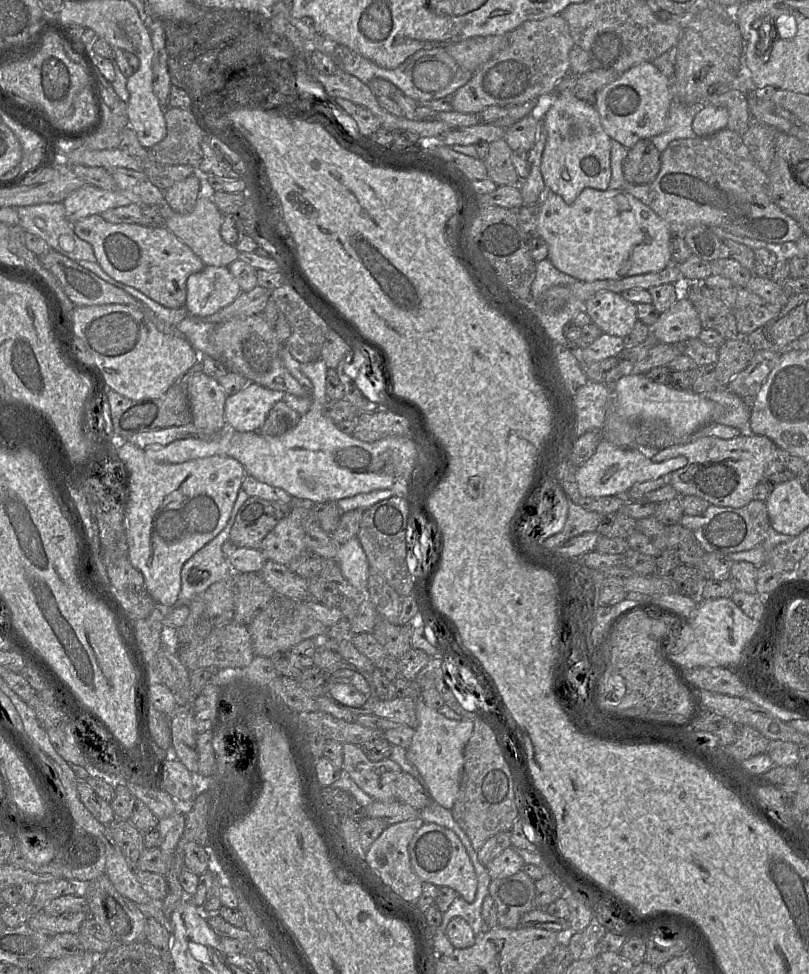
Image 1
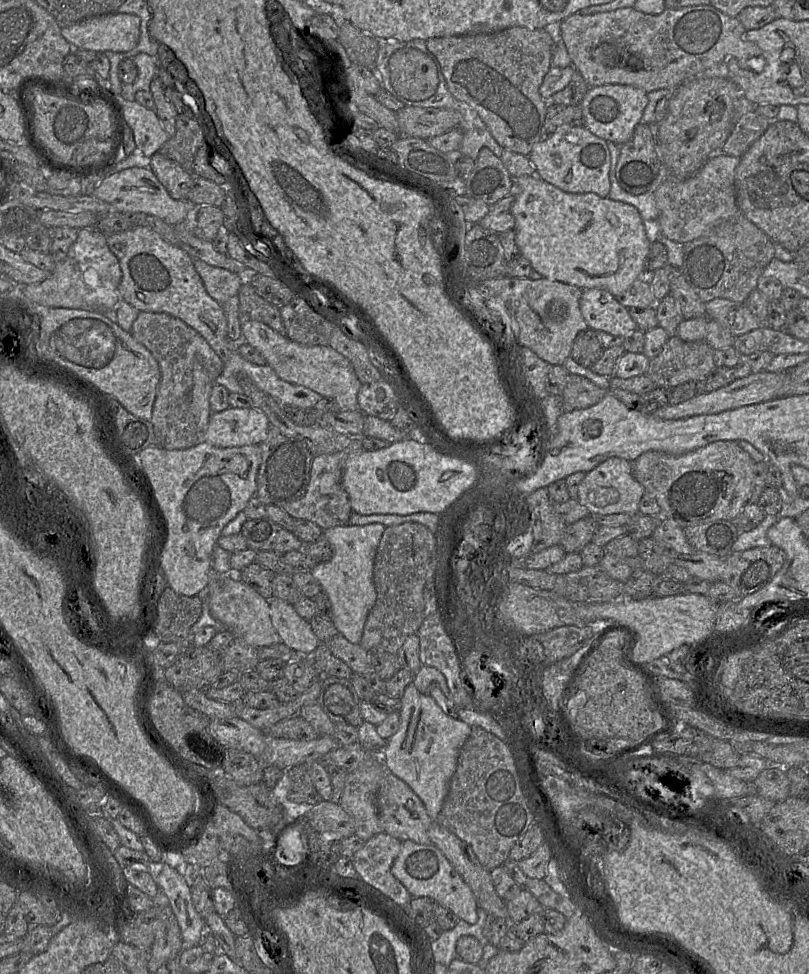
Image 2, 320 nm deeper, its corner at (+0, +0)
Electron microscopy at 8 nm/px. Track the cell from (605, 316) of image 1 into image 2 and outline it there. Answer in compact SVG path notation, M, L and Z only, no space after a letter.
M582 289L579 307L588 328L592 330L625 337L638 328L628 309L606 290Z

